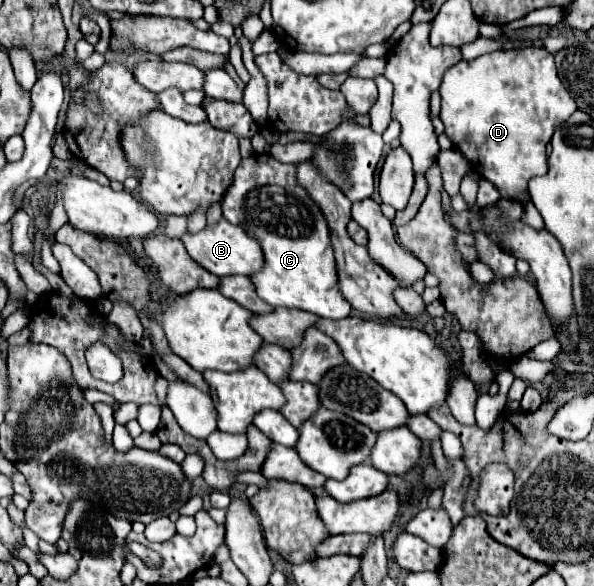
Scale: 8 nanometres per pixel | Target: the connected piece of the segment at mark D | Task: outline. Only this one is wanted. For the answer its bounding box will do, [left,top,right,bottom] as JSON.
[440,45,576,199]

